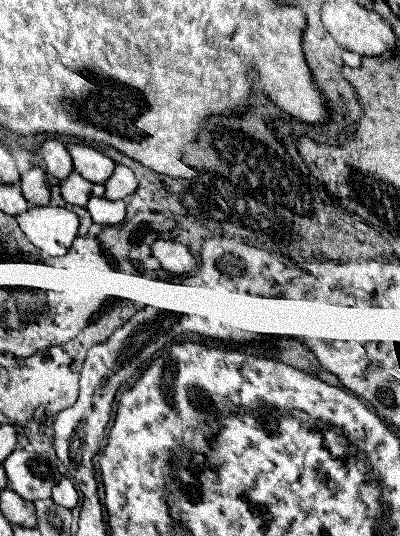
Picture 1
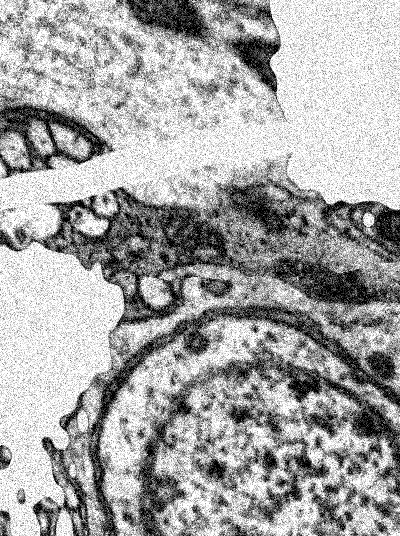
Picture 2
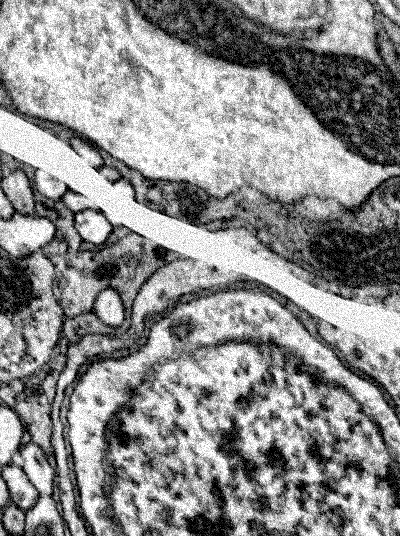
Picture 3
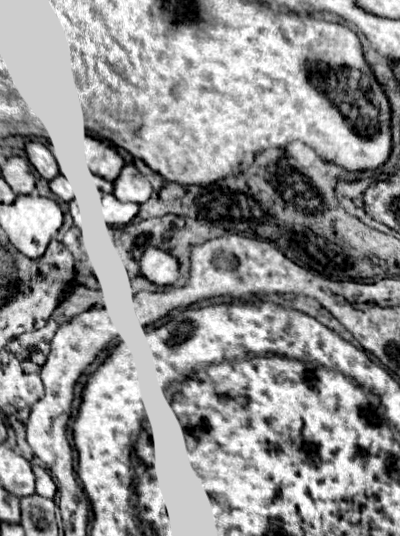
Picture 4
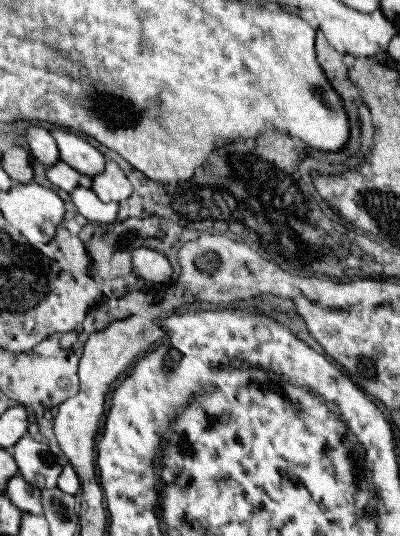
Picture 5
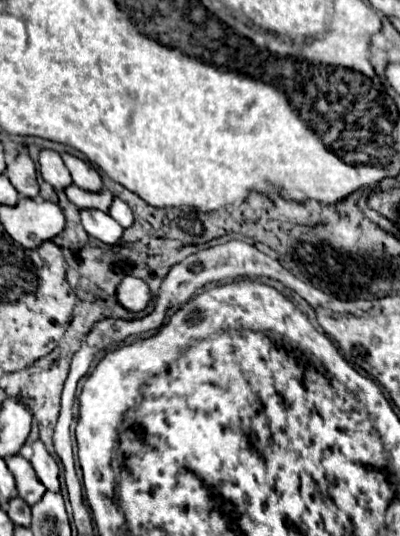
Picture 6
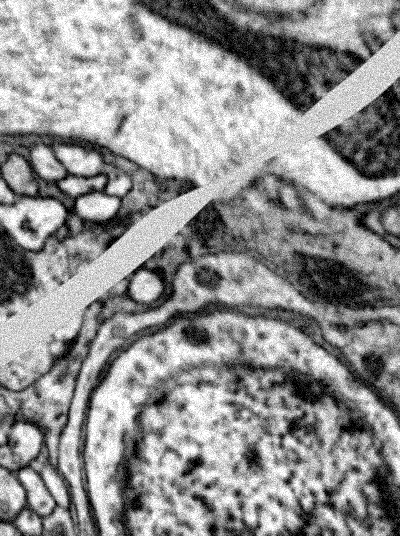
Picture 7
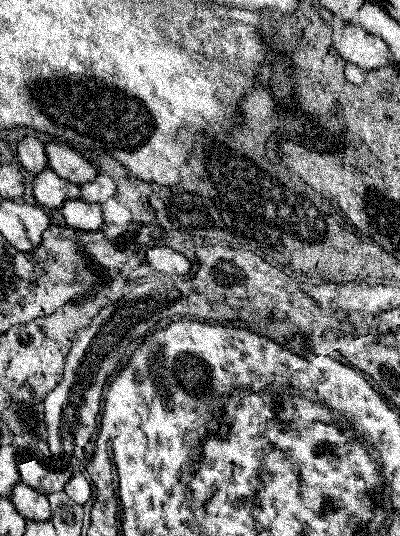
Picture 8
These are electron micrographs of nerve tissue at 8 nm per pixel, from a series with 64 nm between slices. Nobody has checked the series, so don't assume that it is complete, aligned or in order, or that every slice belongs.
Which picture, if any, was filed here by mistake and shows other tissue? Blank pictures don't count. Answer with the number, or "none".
none

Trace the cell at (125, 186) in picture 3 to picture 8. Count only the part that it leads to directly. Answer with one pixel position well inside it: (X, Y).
(98, 192)

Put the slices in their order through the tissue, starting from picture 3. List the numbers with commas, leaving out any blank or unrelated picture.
3, 6, 7, 2, 4, 5, 1, 8

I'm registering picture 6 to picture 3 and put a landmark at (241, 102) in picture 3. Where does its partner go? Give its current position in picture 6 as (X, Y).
(235, 117)

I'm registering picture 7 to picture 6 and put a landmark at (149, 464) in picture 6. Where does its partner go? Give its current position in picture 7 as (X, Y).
(144, 481)

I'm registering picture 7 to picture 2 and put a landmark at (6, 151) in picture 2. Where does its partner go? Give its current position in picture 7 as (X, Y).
(10, 175)

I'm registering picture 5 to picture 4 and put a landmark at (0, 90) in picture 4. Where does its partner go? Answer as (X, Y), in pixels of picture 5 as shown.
(17, 74)

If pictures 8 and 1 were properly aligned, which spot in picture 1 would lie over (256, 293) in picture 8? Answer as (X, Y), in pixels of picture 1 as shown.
(266, 288)

